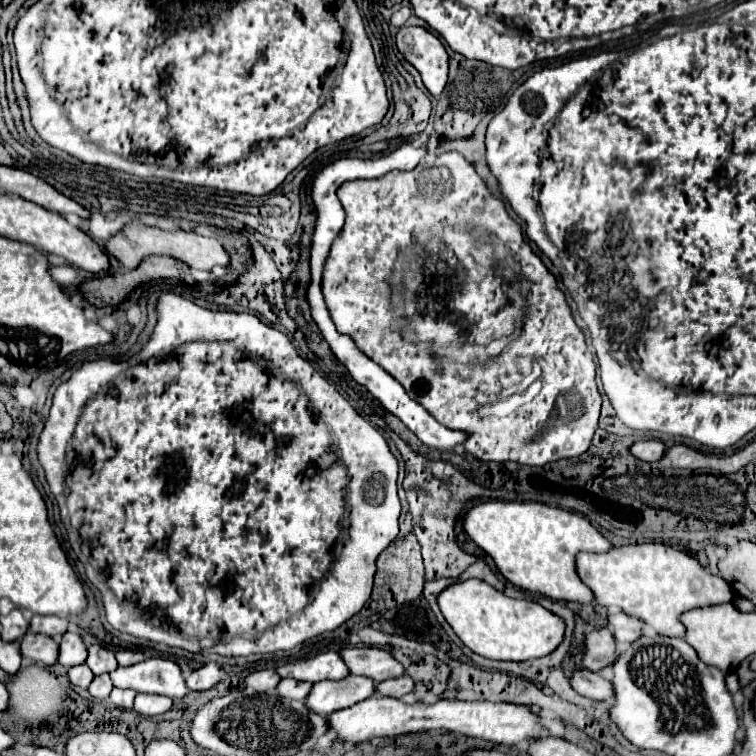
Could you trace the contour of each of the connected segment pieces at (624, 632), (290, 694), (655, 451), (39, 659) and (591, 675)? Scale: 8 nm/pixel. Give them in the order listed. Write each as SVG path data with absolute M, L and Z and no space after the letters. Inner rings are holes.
M609 608L609 628L615 634L617 648L623 652L637 640L637 636L643 634L643 620L637 620L635 616L625 616L621 608ZM613 626L613 628L611 628Z
M283 678L279 680L275 692L279 696L285 696L287 700L305 700L305 696L309 694L313 684L309 682L299 682L299 680L291 680L291 678Z
M641 440L641 442L633 442L629 450L639 460L655 462L655 460L661 460L663 458L665 446L663 446L663 442L657 442L657 440Z
M27 632L23 636L23 640L21 640L21 654L29 662L51 666L51 664L57 662L59 644L53 638L49 638L49 636Z
M577 670L571 676L571 686L585 698L591 700L613 700L613 684L591 670Z

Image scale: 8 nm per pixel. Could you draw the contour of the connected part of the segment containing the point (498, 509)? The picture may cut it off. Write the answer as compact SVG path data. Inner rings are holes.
M481 502L473 506L463 522L465 532L469 538L483 548L497 564L501 574L513 582L517 588L537 592L543 596L549 596L553 600L563 600L563 602L577 602L577 604L595 604L591 588L577 578L577 568L575 568L575 556L577 552L607 552L613 548L613 544L581 514L563 510L557 506L541 504L541 502Z

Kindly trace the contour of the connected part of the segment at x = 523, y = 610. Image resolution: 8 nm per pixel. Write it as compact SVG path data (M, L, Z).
M483 580L457 582L437 598L445 620L451 624L461 642L475 654L493 660L531 660L549 656L565 638L565 620L537 602L509 598Z

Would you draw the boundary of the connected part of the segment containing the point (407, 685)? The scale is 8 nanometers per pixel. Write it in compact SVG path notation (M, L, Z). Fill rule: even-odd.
M399 676L393 680L379 682L375 688L377 696L391 696L391 698L401 698L413 690L413 680L409 676Z

